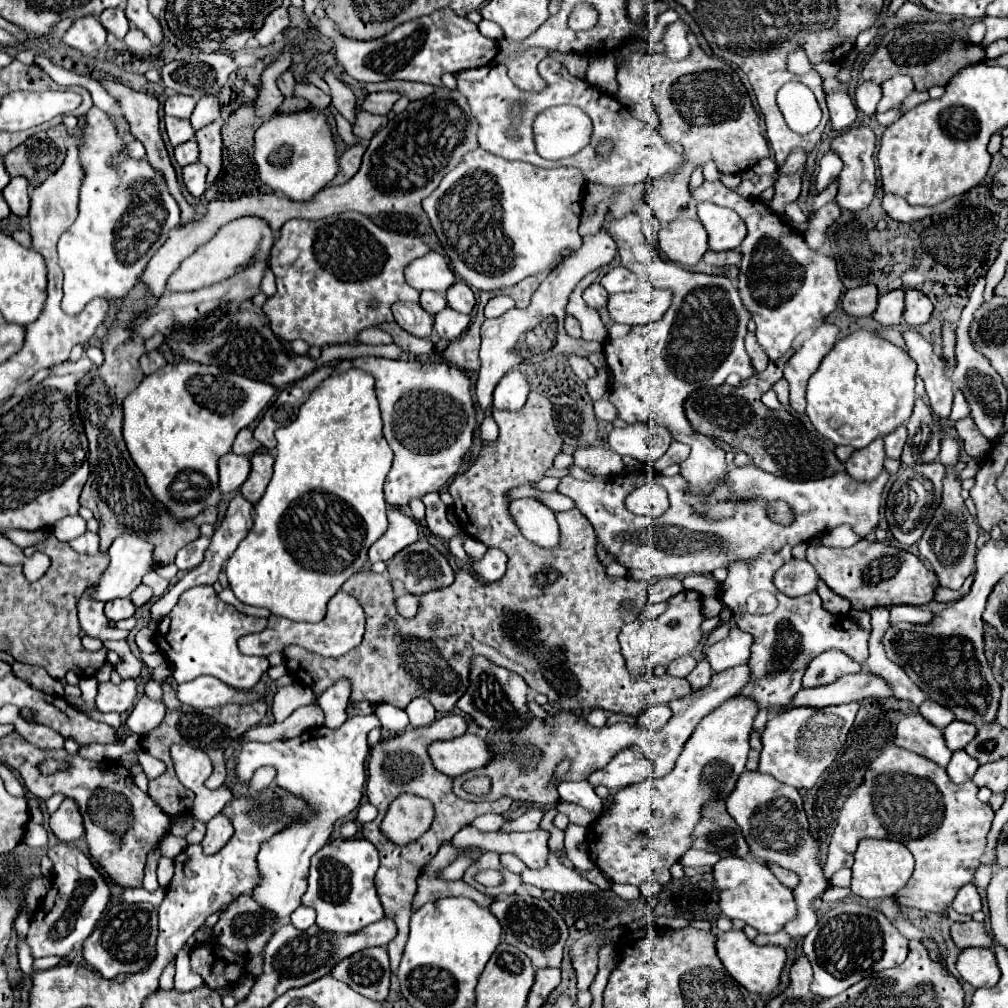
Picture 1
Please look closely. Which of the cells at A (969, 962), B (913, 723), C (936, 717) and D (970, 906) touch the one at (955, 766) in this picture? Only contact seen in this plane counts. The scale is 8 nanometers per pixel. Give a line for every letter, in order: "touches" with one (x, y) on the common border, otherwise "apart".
A: apart
B: touches (950, 759)
C: apart
D: apart

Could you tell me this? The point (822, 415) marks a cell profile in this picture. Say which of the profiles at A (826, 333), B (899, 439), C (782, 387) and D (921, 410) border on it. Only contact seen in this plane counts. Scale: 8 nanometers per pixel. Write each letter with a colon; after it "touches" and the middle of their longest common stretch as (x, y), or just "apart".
A: touches (814, 372)
B: touches (886, 435)
C: apart
D: touches (912, 410)

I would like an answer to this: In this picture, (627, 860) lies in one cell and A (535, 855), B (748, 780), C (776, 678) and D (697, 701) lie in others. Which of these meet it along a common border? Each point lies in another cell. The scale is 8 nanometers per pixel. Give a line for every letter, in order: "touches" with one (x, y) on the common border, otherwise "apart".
A: apart
B: touches (735, 785)
C: touches (752, 699)
D: touches (691, 735)

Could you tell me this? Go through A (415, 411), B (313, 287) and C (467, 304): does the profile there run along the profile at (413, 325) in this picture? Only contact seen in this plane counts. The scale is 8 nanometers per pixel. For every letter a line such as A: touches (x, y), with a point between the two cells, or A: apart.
A: apart
B: touches (399, 301)
C: apart

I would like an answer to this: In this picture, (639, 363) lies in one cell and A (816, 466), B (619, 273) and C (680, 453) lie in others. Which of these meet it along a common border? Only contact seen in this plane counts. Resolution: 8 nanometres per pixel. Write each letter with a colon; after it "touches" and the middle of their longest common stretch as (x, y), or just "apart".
A: touches (686, 416)
B: touches (627, 268)
C: touches (685, 444)

